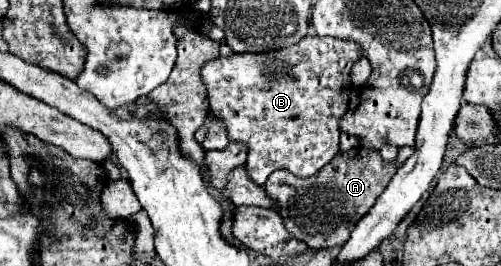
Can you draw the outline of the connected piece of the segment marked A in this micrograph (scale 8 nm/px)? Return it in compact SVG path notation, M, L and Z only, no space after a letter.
M402 146L394 162L384 162L376 150L352 148L350 152L338 152L322 170L318 170L318 174L310 178L298 178L294 174L286 174L286 170L276 170L266 180L264 188L272 200L280 202L280 216L294 238L306 242L312 250L342 246L350 238L358 218L374 206L398 166L402 166L412 152L412 146Z

